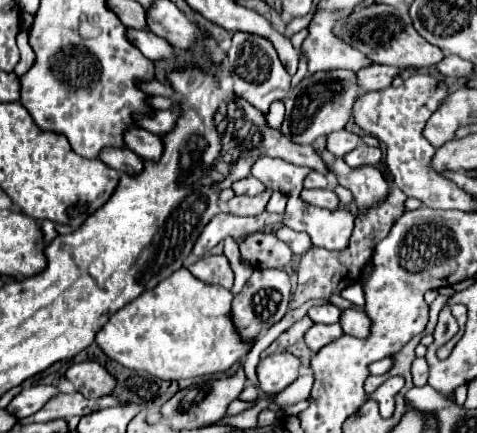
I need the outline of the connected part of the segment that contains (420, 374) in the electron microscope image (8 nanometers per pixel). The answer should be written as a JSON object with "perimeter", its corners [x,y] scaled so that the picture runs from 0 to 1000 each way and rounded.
{"perimeter":[[[874,824],[866,834],[866,848],[862,848],[862,861],[866,861],[866,889],[870,894],[887,894],[899,875],[899,843],[887,824]]]}

